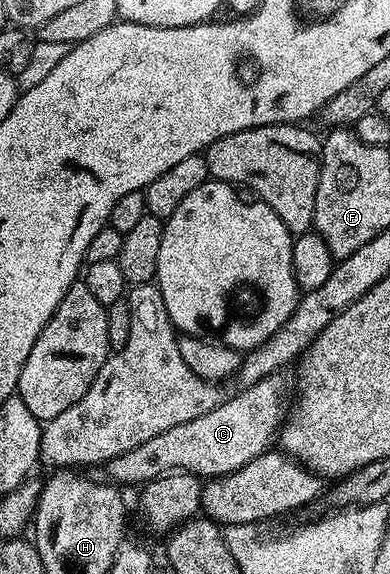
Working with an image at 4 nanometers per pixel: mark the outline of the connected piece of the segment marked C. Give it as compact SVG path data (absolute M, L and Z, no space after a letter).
M273 375L258 383L241 388L241 393L225 396L224 401L214 411L206 411L206 415L198 415L198 419L190 419L190 423L178 423L178 427L170 427L170 431L162 431L162 435L154 435L154 439L146 439L142 447L134 447L134 451L126 451L118 455L106 466L107 476L117 486L136 485L143 487L154 478L165 473L187 471L201 479L225 477L228 473L238 471L238 467L246 467L258 455L269 452L277 440L280 427L286 416L284 400L289 400L290 389L284 386L283 376Z

